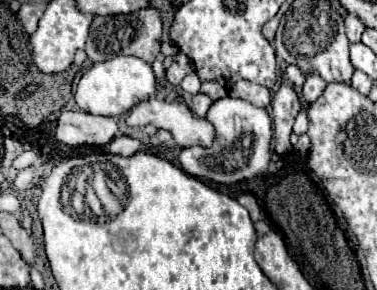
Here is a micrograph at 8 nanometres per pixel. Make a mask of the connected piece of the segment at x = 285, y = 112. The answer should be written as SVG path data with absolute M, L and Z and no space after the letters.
M283 81L273 93L273 127L275 127L275 151L285 155L291 151L289 135L297 113L301 111L301 99L289 81Z

